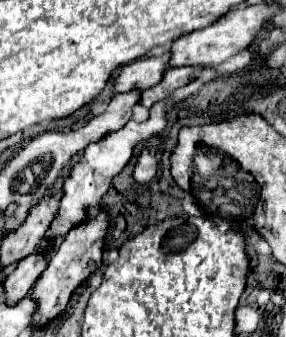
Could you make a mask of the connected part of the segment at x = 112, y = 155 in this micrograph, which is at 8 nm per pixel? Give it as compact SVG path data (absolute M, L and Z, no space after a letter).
M158 103L150 109L150 117L144 121L144 123L136 123L134 119L128 121L122 129L118 131L112 131L112 133L106 133L104 139L88 145L84 149L84 153L78 157L78 161L74 163L72 167L72 173L70 177L66 179L64 183L64 195L62 195L62 201L60 201L60 207L58 207L58 215L56 219L52 221L48 233L44 235L44 241L48 239L58 239L58 237L64 237L72 227L76 227L78 223L82 223L88 215L88 209L90 207L98 207L100 199L108 193L108 187L112 183L112 179L126 167L126 163L132 159L134 155L134 147L136 145L142 145L146 141L150 141L152 137L160 135L166 125L168 125L168 113L172 111L174 105L166 105L166 103Z

